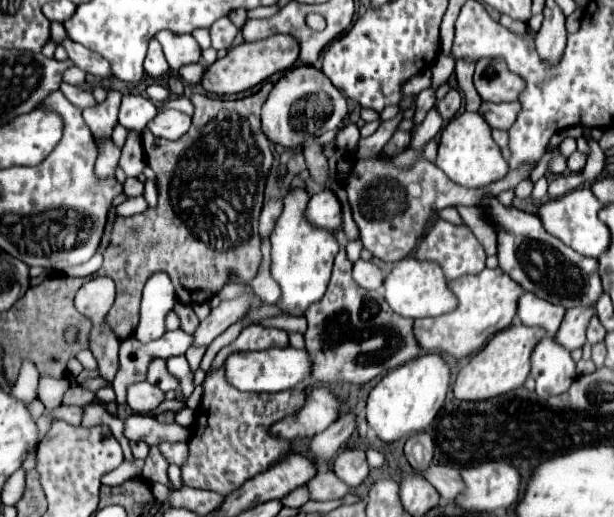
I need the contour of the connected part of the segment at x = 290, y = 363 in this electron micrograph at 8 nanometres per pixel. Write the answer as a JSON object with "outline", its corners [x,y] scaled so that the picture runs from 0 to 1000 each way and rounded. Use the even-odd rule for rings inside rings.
{"outline":[[[477,671],[464,675],[432,675],[432,679],[383,679],[366,694],[366,733],[373,745],[393,756],[409,756],[409,760],[448,760],[448,756],[464,756],[477,752],[484,741],[497,741],[503,733],[503,687],[500,679],[487,679]]]}

